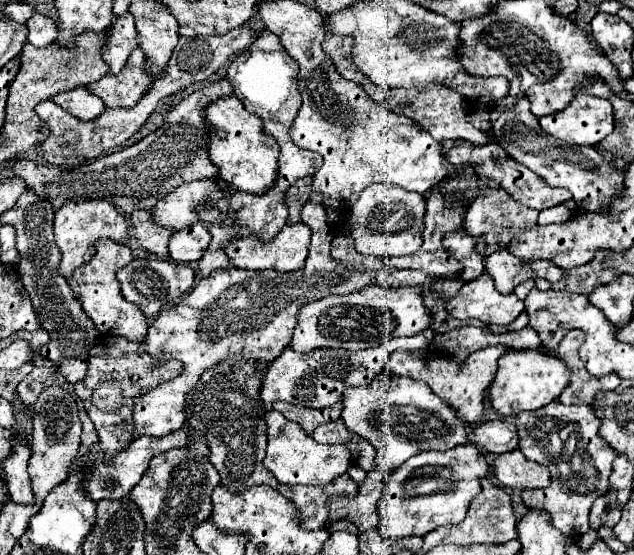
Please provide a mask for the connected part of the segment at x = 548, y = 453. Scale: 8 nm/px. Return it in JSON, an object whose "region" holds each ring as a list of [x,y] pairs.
{"region":[[[552,401],[536,411],[520,411],[520,415],[514,417],[520,435],[518,449],[530,461],[546,465],[552,473],[550,487],[522,491],[522,501],[524,505],[546,509],[552,515],[554,527],[574,539],[590,529],[590,507],[610,489],[608,479],[612,473],[612,461],[618,457],[618,453],[600,437],[600,423],[602,419],[596,415],[592,405],[562,405],[560,401]]]}

